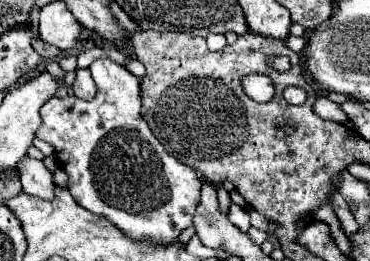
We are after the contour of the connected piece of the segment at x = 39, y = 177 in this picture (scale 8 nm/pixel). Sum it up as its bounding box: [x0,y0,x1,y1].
[16,157,54,199]

